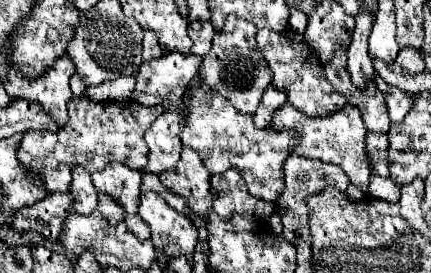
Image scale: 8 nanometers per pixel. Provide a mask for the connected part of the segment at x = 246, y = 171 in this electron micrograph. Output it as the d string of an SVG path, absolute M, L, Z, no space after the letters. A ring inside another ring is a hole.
M195 79L191 91L185 95L181 107L189 107L185 129L181 131L183 145L191 147L203 161L205 167L237 167L245 179L249 193L263 201L275 201L283 189L283 161L291 155L291 147L297 143L297 133L275 131L273 127L259 129L253 125L251 115L245 115L215 89ZM207 157L211 157L207 161Z

